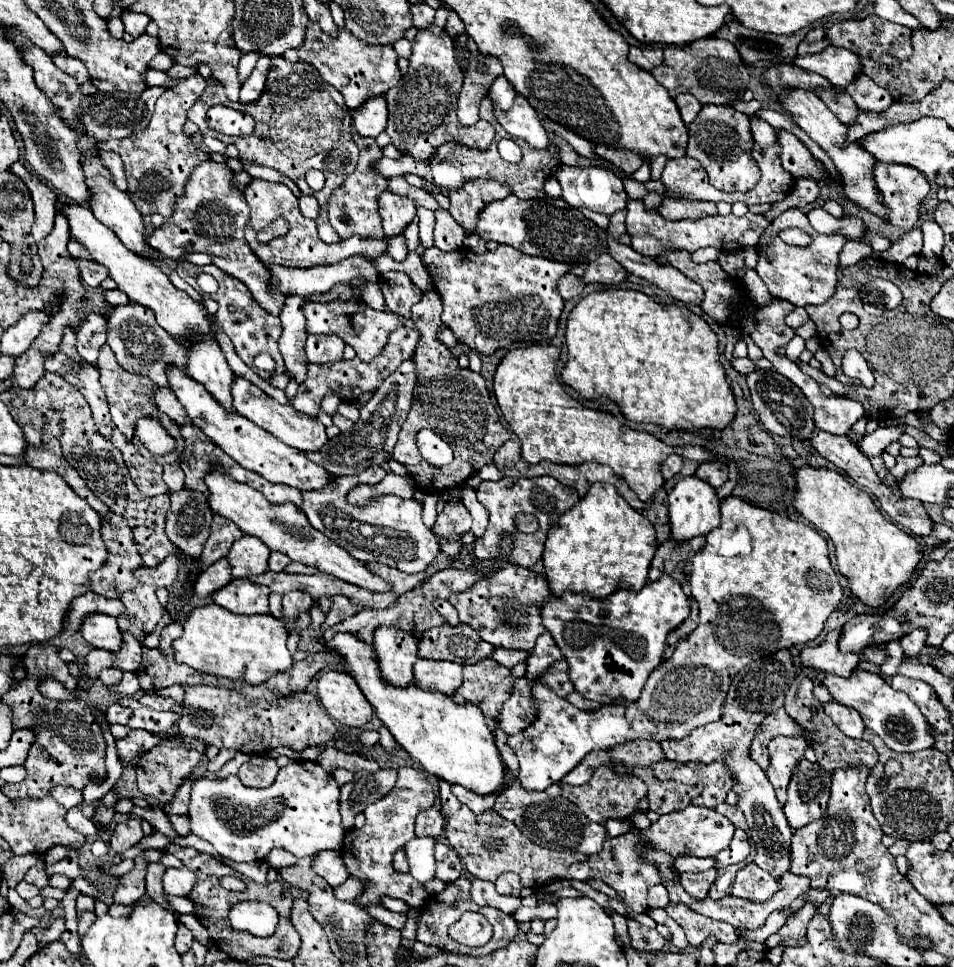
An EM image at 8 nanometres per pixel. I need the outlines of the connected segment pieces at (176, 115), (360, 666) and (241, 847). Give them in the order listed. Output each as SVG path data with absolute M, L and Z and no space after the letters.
M199 74L183 78L173 88L165 90L163 96L157 100L155 114L143 132L131 134L123 140L105 140L97 144L99 150L117 152L121 156L129 182L127 194L143 216L155 212L165 218L171 216L175 198L185 192L185 182L191 176L193 168L197 168L197 164L205 160L211 160L211 150L205 144L197 146L193 138L183 132L183 124L187 122L187 110L201 98L205 86L207 82Z
M337 632L333 640L323 640L323 646L337 652L343 658L345 672L349 672L365 698L375 708L379 720L389 728L393 738L419 760L421 766L435 778L447 780L449 784L465 786L475 794L493 794L503 784L505 766L495 746L495 736L489 730L483 712L473 704L455 704L449 696L437 690L423 690L417 684L405 688L391 686L379 672L377 652L353 634Z
M294 761L281 768L275 784L269 788L247 788L237 776L229 776L225 780L197 778L191 792L189 820L193 834L203 834L203 840L211 842L223 858L233 862L265 860L273 848L285 848L297 858L313 856L319 850L340 850L345 838L339 814L337 782L317 762L311 761Z

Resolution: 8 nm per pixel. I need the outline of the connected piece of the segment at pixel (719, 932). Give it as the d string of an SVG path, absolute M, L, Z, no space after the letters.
M669 904L665 910L685 930L685 936L687 936L691 948L699 948L709 936L713 936L725 944L737 942L737 934L733 930L733 926L719 922L719 920L709 920L709 918L693 912L691 908L687 908L685 904Z

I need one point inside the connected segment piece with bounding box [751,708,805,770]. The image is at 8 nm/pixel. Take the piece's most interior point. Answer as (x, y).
(777, 723)

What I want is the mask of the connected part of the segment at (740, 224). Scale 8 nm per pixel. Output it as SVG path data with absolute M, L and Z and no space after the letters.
M629 200L627 208L627 234L631 236L631 248L639 252L645 258L657 258L663 252L695 252L705 246L713 246L723 252L735 252L743 250L747 246L755 246L769 226L763 214L751 214L747 212L745 216L737 218L733 214L729 216L711 216L711 218L699 218L699 220L665 220L659 216L657 210L645 210L641 200Z

